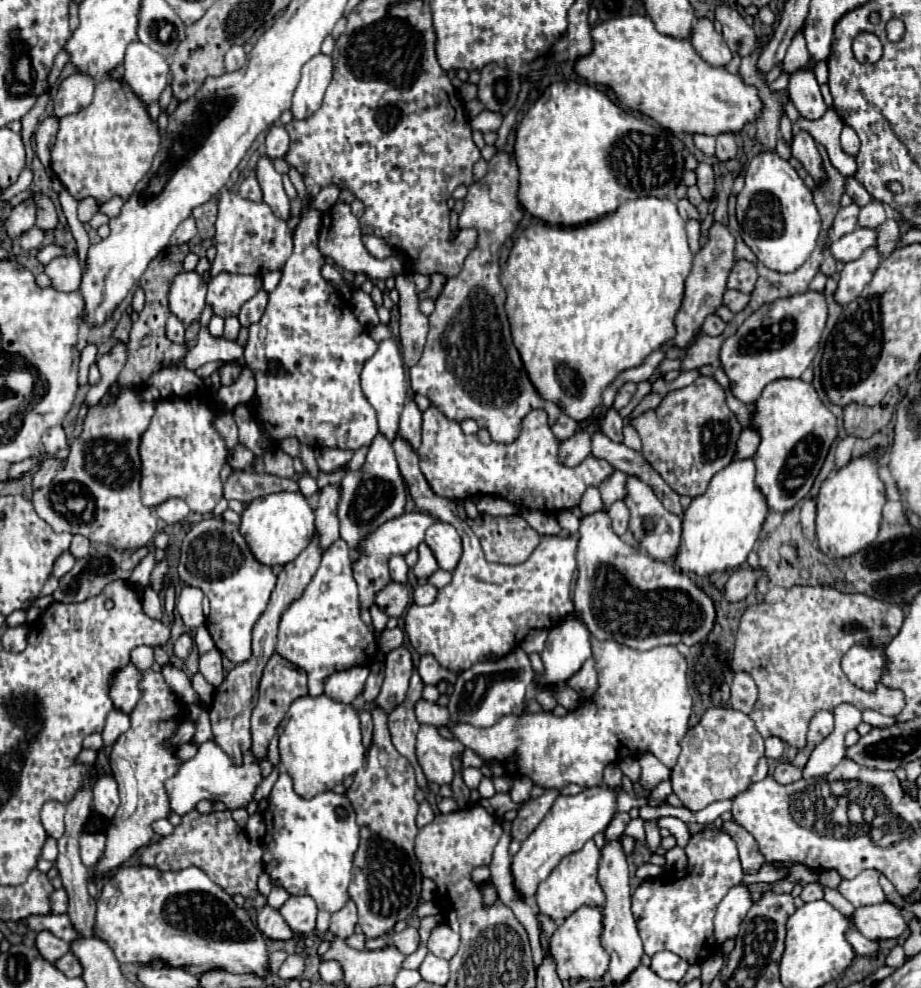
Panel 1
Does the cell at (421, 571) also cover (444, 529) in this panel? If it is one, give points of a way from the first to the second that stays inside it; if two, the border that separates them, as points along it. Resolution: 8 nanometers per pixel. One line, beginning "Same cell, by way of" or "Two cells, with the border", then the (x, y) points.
Two cells, with the border (424, 541), (426, 542), (426, 544), (428, 544), (430, 550), (432, 550), (432, 552), (434, 553), (434, 556), (438, 561), (439, 569)

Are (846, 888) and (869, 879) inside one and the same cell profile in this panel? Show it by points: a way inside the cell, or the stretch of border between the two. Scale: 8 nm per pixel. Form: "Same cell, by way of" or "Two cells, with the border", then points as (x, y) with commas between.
Same cell, by way of (857, 883)

